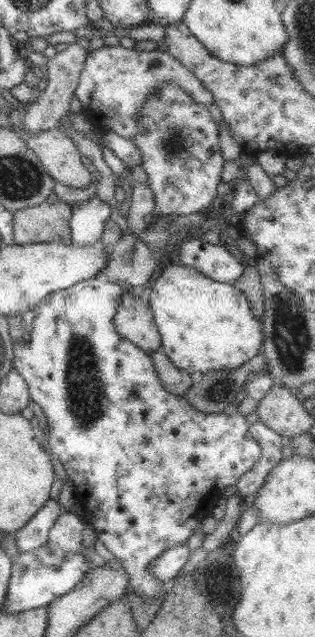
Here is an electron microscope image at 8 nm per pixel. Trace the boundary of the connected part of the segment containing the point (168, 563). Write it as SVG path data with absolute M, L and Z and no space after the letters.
M188 544L170 548L149 564L150 574L161 583L169 585L173 579L177 578L192 553Z

